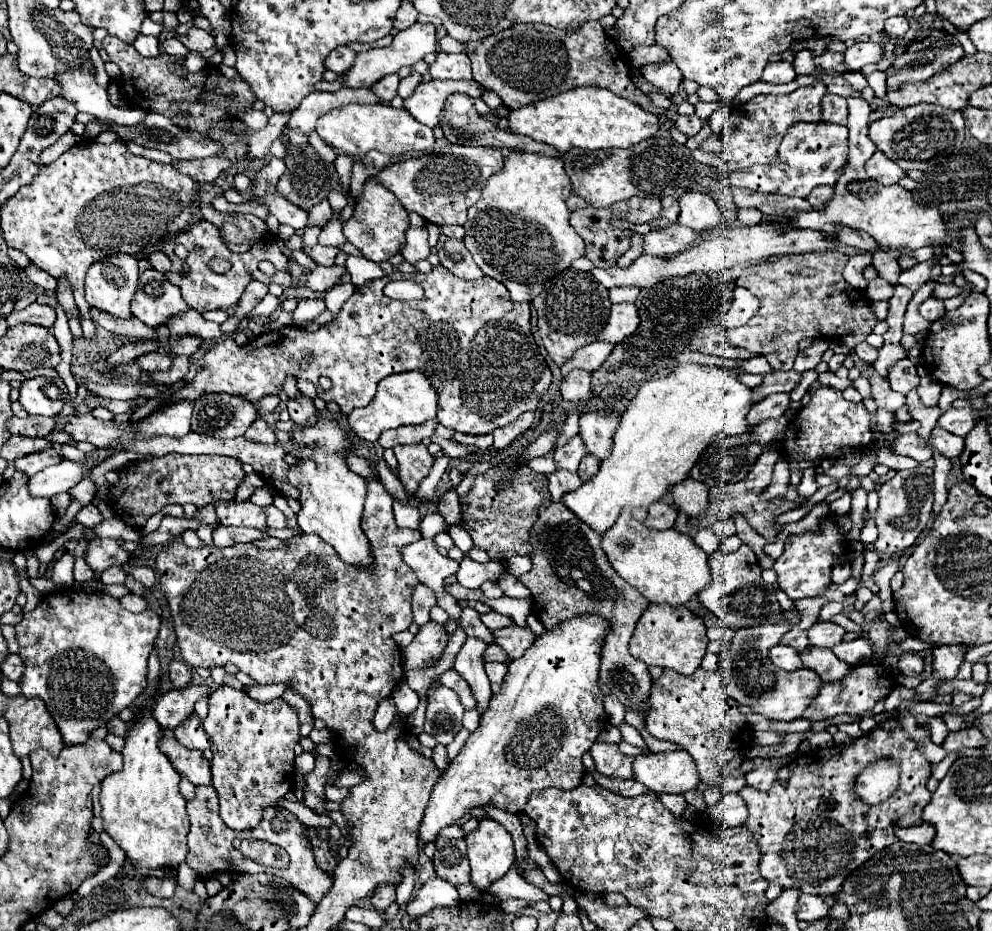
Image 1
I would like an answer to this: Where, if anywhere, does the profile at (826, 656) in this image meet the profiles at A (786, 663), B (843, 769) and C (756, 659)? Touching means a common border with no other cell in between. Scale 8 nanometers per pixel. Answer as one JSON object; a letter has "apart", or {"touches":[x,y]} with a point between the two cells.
{"A":{"touches":[801,660]},"B":"apart","C":{"touches":[814,671]}}

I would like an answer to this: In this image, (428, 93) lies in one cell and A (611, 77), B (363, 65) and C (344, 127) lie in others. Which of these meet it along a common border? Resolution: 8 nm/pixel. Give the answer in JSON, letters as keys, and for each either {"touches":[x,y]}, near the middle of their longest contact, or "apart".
{"A":{"touches":[480,84]},"B":"apart","C":{"touches":[415,119]}}

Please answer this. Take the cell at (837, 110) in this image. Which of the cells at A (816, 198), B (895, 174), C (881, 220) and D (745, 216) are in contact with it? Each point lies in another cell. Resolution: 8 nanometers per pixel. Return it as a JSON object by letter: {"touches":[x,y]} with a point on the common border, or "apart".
{"A":"apart","B":"apart","C":{"touches":[847,111]},"D":"apart"}

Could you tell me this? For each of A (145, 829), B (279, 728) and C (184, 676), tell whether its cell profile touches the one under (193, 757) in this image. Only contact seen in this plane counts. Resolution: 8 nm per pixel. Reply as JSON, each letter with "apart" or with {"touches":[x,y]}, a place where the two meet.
{"A":{"touches":[167,755]},"B":{"touches":[211,773]},"C":"apart"}

